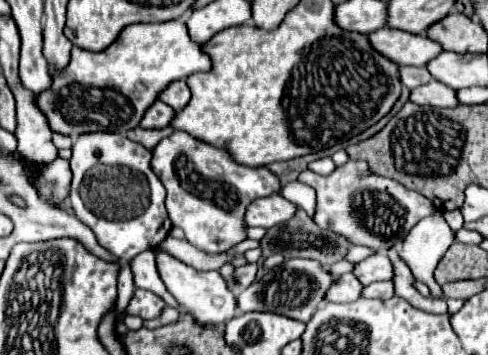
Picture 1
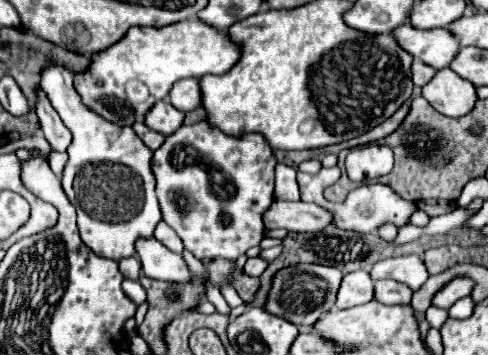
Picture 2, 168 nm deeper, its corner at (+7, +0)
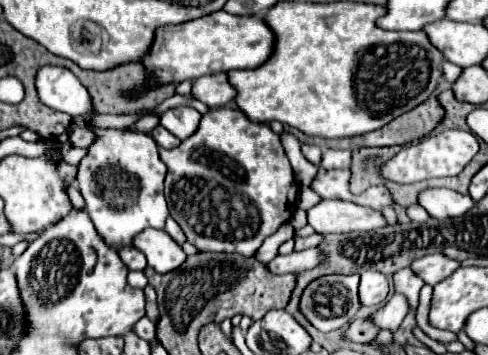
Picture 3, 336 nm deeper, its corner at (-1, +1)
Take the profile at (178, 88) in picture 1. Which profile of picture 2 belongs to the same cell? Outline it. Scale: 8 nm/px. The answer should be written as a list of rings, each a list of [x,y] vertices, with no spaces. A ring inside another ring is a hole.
[[[184,79],[178,81],[172,91],[170,91],[170,103],[178,109],[178,111],[192,111],[200,105],[200,85],[198,79]]]

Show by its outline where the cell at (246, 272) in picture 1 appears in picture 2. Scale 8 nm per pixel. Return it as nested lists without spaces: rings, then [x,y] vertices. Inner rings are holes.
[[[256,257],[256,259],[248,259],[242,271],[244,271],[248,277],[258,277],[258,275],[266,269],[266,265],[268,265],[268,261],[264,261],[264,259]]]

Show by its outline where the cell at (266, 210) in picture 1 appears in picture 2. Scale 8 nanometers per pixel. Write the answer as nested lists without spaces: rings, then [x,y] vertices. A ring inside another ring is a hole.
[[[274,201],[266,211],[264,211],[264,227],[266,229],[276,229],[284,227],[288,231],[320,231],[328,223],[332,223],[330,213],[326,209],[320,209],[318,205],[312,203],[288,203],[288,201]]]

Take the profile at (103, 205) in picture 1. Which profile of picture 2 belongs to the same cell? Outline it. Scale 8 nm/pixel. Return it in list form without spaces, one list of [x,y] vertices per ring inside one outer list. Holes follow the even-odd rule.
[[[54,61],[52,65],[48,63],[42,71],[40,85],[72,133],[62,187],[78,211],[82,241],[104,259],[120,261],[136,255],[136,241],[152,237],[154,227],[162,221],[154,193],[156,179],[150,169],[152,151],[140,141],[132,127],[110,125],[108,121],[102,121],[102,117],[96,117],[90,109],[84,109],[84,105],[80,105],[80,97],[74,93],[72,71],[64,65]]]

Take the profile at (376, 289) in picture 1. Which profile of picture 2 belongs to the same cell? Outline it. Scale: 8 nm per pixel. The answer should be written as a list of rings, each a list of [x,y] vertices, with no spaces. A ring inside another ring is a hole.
[[[386,279],[386,281],[374,283],[374,299],[384,305],[410,303],[410,297],[412,297],[412,291],[406,285],[400,285],[398,281]]]

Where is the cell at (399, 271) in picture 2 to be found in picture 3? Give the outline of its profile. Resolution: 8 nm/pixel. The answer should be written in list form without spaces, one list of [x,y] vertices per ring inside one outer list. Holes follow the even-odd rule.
[[[432,254],[432,256],[424,256],[420,260],[414,260],[410,266],[426,284],[434,286],[440,280],[452,276],[452,272],[456,272],[460,268],[458,260],[452,260],[444,254]]]

